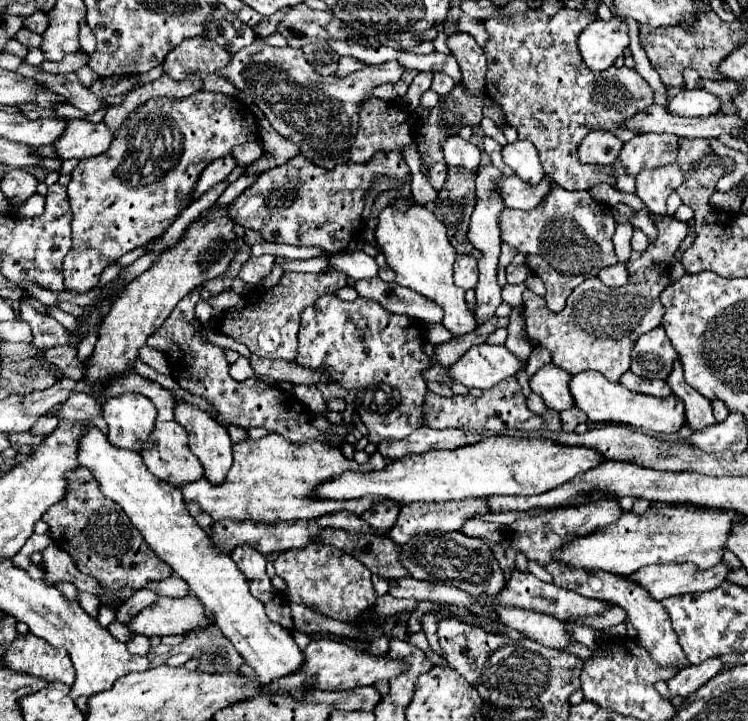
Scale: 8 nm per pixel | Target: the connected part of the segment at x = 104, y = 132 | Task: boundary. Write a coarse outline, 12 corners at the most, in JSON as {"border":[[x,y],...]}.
{"border":[[70,119],[52,145],[60,161],[104,153],[114,135],[104,123]]}

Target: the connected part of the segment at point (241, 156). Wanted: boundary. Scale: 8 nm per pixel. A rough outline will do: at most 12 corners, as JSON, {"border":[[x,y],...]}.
{"border":[[258,143],[234,147],[230,155],[238,167],[254,163],[262,155]]}

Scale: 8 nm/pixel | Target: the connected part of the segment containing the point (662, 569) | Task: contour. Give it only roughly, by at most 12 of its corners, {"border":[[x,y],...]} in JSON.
{"border":[[720,561],[708,571],[692,563],[644,567],[632,573],[662,601],[712,591],[732,569]]}

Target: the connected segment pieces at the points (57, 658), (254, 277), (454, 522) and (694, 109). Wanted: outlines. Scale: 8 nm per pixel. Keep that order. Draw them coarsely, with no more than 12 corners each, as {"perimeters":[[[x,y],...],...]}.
{"perimeters":[[[18,635],[6,667],[46,681],[74,683],[66,651]],[[274,255],[250,257],[240,271],[244,283],[258,283],[274,267]],[[482,499],[412,503],[386,533],[406,545],[488,513]],[[682,89],[668,111],[680,117],[714,115],[716,95],[704,89]]]}

